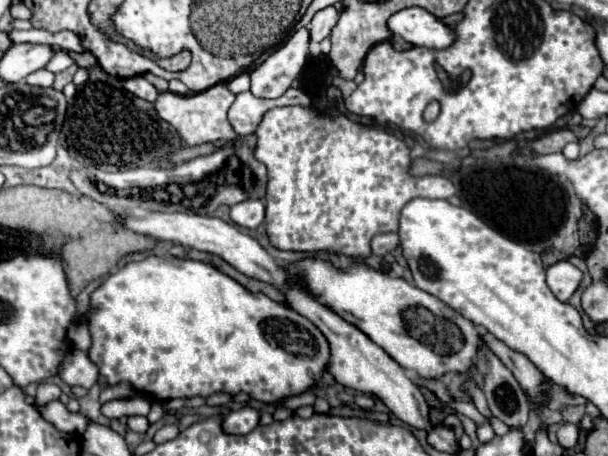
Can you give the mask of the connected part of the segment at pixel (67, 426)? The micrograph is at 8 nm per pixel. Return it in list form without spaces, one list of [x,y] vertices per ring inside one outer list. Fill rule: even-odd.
[[[58,400],[46,402],[46,404],[34,404],[34,408],[40,412],[40,416],[50,422],[60,432],[72,432],[82,434],[86,426],[90,424],[90,418],[84,414],[72,414],[66,410],[66,406]]]

